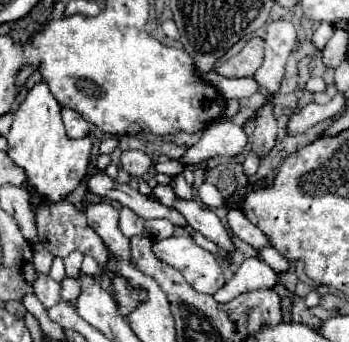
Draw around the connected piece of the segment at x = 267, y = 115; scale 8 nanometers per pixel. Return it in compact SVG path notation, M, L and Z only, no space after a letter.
M271 104L261 106L257 110L255 120L257 124L255 124L255 132L251 138L251 148L257 154L257 158L265 158L271 152L275 138L277 138L277 120L273 116L273 106Z

